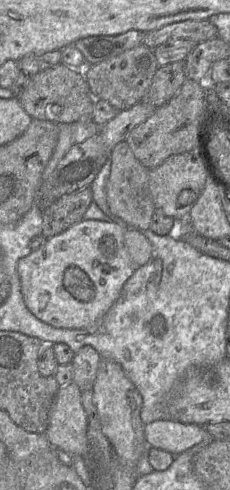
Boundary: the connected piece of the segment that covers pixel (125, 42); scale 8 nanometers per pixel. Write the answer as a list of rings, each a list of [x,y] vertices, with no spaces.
[[[129,30],[112,36],[89,36],[75,41],[72,45],[84,56],[85,63],[96,64],[115,57],[122,52],[143,45],[144,33]]]

